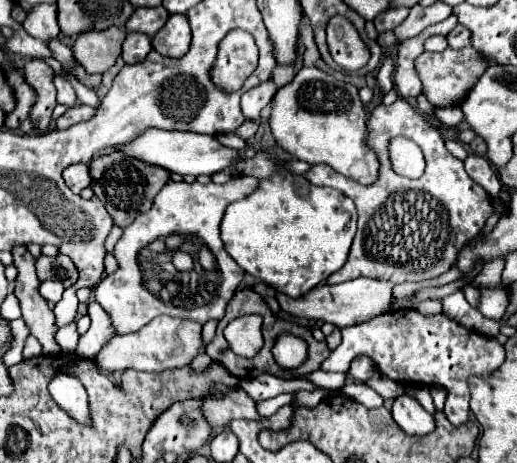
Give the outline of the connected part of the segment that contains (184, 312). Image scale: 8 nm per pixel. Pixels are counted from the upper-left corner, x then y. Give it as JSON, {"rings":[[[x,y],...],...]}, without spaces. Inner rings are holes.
{"rings":[[[238,177],[224,185],[216,183],[174,183],[168,181],[158,197],[154,199],[154,205],[150,211],[136,217],[132,225],[124,229],[124,235],[114,247],[114,257],[118,259],[118,271],[104,277],[94,293],[98,303],[106,309],[110,315],[114,327],[118,333],[134,333],[140,331],[144,325],[148,325],[158,315],[172,315],[182,319],[196,319],[198,323],[206,323],[208,319],[222,319],[224,309],[228,301],[232,299],[236,287],[241,284],[245,272],[234,265],[230,255],[222,247],[220,239],[220,221],[224,217],[224,209],[238,199],[248,197],[258,189],[258,179],[254,177]],[[172,233],[180,235],[192,235],[200,239],[216,257],[218,263],[218,281],[206,283],[204,293],[188,295],[188,283],[182,283],[180,275],[168,275],[162,267],[158,267],[158,257],[152,257],[152,263],[148,259],[148,245],[156,239],[166,239]],[[154,265],[154,267],[150,267]]]}

